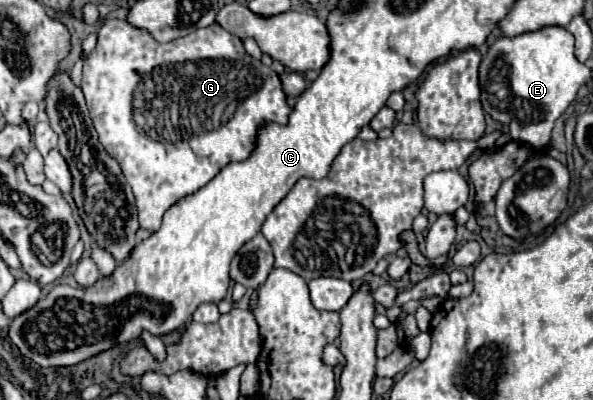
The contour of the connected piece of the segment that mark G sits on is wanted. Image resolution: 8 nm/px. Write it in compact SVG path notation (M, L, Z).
M106 20L102 24L102 28L98 30L98 44L96 48L86 56L84 60L84 76L82 76L82 92L86 96L86 104L94 122L94 128L98 132L100 142L104 144L104 148L108 150L108 154L112 158L116 158L122 166L122 172L126 174L126 180L130 182L134 196L136 196L136 204L138 204L138 218L140 218L140 226L146 228L148 232L156 232L162 226L162 216L166 214L166 210L170 206L174 206L180 198L186 198L194 192L198 192L200 188L204 188L224 166L232 164L232 162L242 162L248 160L254 154L256 148L256 140L258 140L258 132L264 124L268 122L276 122L276 124L288 124L288 116L290 116L290 106L286 104L286 94L282 90L280 78L278 74L264 66L260 60L254 60L242 46L242 40L230 32L226 32L220 24L212 24L208 28L198 28L188 36L182 36L178 40L170 40L166 44L154 40L154 36L150 36L150 32L146 32L144 28L134 28L128 20Z

